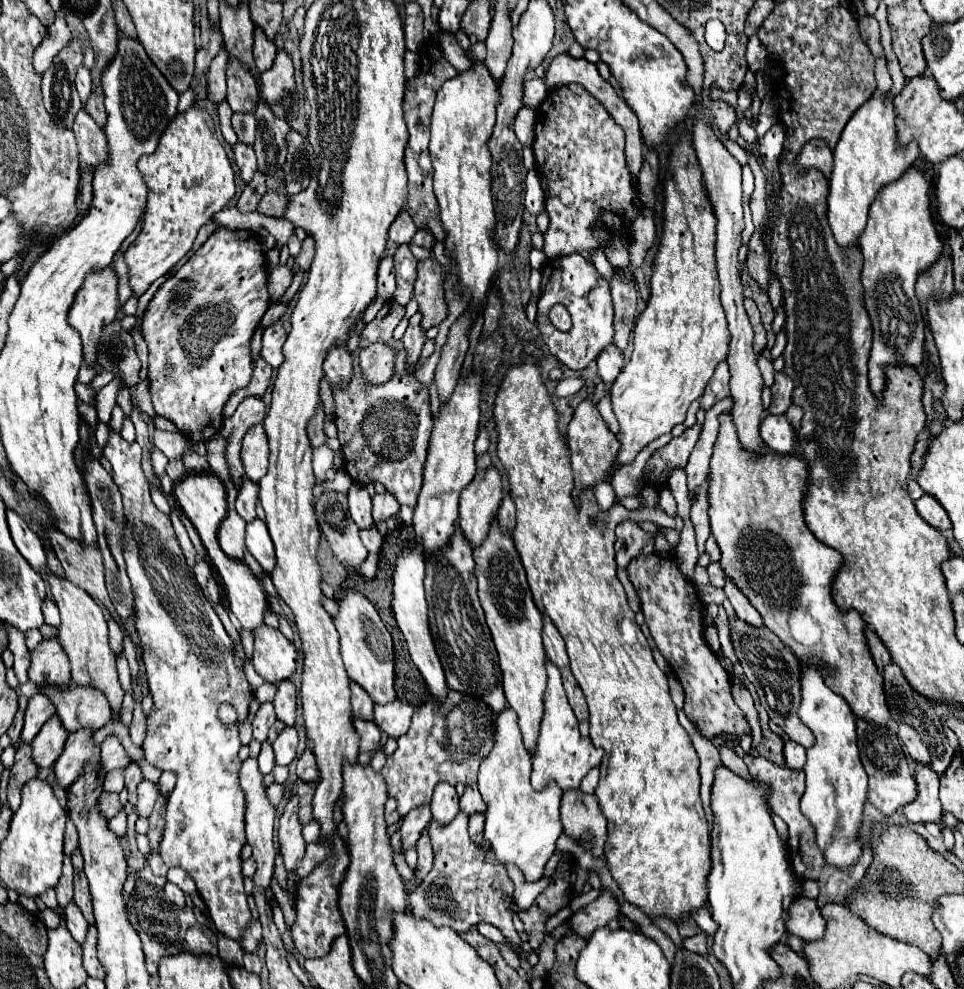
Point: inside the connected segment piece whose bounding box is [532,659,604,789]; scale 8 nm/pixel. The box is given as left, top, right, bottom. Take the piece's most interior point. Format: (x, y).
(562, 755)

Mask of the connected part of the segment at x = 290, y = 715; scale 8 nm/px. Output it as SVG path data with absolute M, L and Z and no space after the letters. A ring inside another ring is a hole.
M282 681L278 683L278 691L274 697L274 709L276 709L276 717L280 721L284 721L288 727L294 725L294 717L296 717L296 687L292 681Z

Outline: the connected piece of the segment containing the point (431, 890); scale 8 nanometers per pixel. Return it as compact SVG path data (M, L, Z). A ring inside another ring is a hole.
M460 811L446 825L430 821L428 833L434 847L434 867L422 885L410 889L410 911L420 919L428 919L436 927L446 925L458 933L476 927L480 921L486 921L498 927L512 943L520 945L520 935L512 923L514 913L508 909L514 893L512 879L508 877L504 865L496 861L496 855L490 847L476 845L468 837L468 815Z

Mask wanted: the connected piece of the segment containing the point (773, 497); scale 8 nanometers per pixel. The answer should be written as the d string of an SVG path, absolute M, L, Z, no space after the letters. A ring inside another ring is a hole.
M730 413L720 419L720 435L714 445L710 461L710 521L712 535L722 551L720 565L750 603L760 611L764 625L788 645L794 655L816 655L830 667L826 685L842 695L852 713L864 721L886 725L890 721L890 709L884 695L882 675L868 653L864 641L864 621L860 613L842 613L830 595L832 577L836 567L842 565L842 557L836 549L820 543L804 523L802 499L804 481L808 479L808 465L800 455L778 453L748 453L740 449L736 427ZM794 607L808 607L816 623L822 627L822 639L816 647L804 647L796 643L788 629L788 615Z

